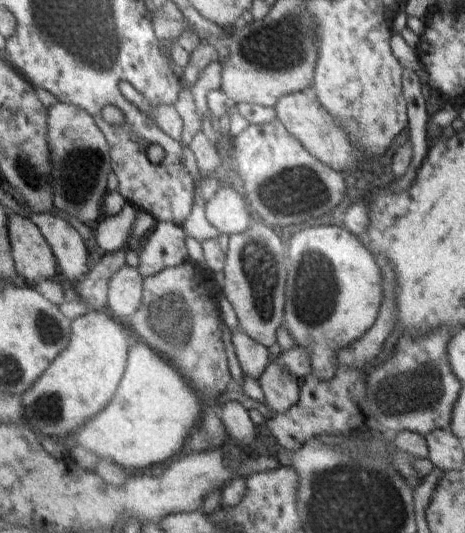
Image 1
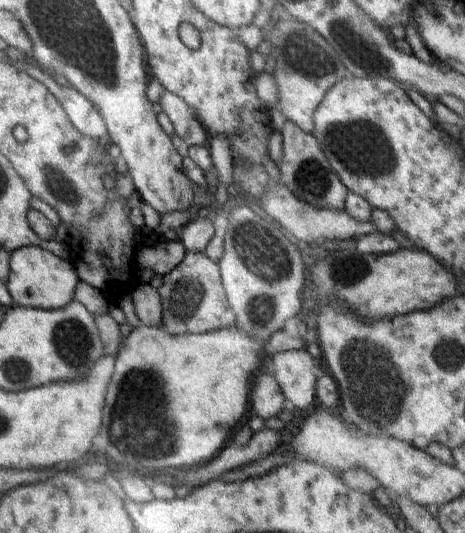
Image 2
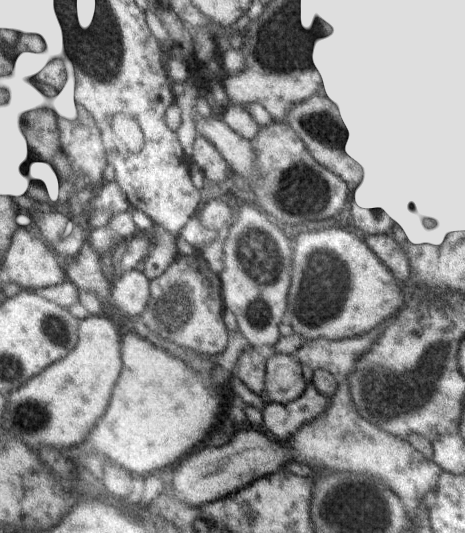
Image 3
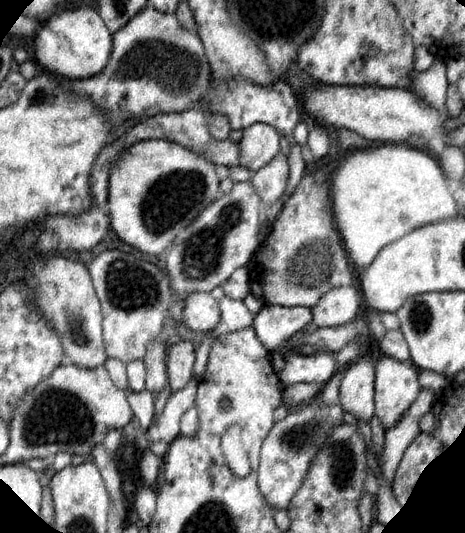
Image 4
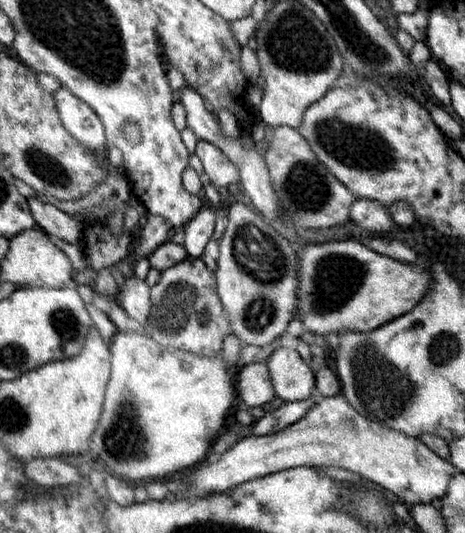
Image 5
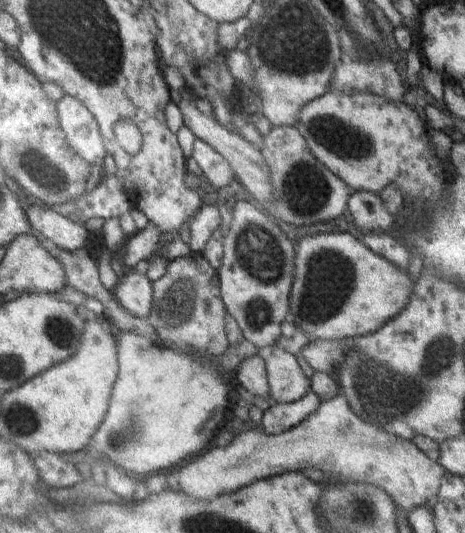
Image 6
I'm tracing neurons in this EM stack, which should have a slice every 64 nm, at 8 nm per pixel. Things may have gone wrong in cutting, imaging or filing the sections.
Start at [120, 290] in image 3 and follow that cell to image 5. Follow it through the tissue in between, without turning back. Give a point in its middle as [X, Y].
[135, 300]

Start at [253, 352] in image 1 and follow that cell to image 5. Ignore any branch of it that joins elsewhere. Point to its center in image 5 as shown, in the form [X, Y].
[253, 384]

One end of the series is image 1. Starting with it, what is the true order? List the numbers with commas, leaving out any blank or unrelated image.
1, 4, 3, 6, 5, 2

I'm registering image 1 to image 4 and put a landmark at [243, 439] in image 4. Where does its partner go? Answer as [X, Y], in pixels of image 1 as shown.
[123, 138]

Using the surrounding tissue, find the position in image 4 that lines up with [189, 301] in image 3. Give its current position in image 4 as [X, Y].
[288, 265]

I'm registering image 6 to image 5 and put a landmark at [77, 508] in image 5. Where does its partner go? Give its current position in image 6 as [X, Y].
[81, 507]

